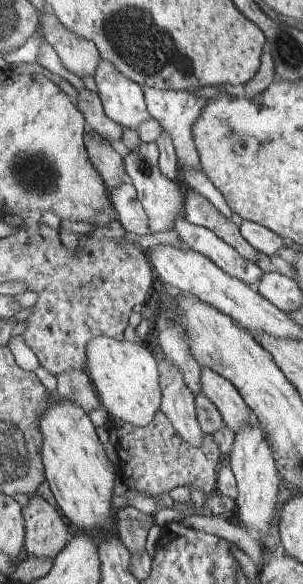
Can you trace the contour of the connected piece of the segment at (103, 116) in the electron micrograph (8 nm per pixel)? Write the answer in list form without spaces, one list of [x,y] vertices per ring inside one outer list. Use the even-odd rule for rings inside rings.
[[[84,87],[75,91],[77,93],[72,101],[86,116],[87,126],[99,132],[109,142],[119,139],[123,135],[123,127],[107,115],[98,90],[93,92]]]

